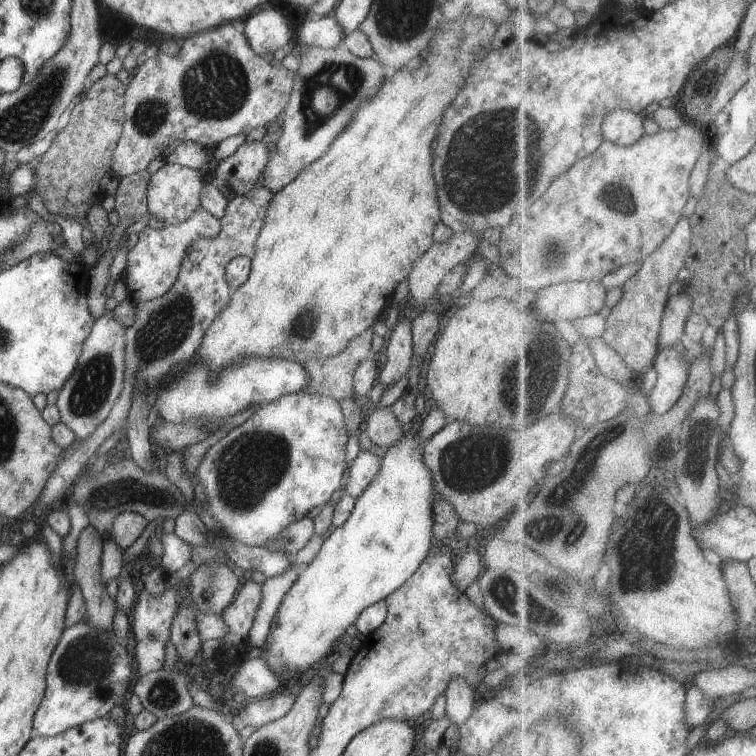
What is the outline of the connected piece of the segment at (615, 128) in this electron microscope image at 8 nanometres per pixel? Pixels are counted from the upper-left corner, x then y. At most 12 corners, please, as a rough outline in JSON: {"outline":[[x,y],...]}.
{"outline":[[616,110],[606,138],[632,146],[646,136],[645,114]]}

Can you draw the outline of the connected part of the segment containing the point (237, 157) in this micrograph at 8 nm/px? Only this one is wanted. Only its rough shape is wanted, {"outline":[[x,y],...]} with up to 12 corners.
{"outline":[[245,142],[217,163],[213,182],[228,200],[260,185],[271,155]]}

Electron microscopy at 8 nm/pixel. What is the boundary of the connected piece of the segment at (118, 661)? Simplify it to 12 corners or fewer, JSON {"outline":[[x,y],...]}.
{"outline":[[66,627],[48,664],[34,735],[125,704],[128,644],[113,627]]}

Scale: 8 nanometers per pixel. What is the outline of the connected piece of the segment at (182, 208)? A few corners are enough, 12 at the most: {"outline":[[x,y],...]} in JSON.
{"outline":[[165,163],[150,174],[147,212],[165,226],[201,207],[200,171]]}

